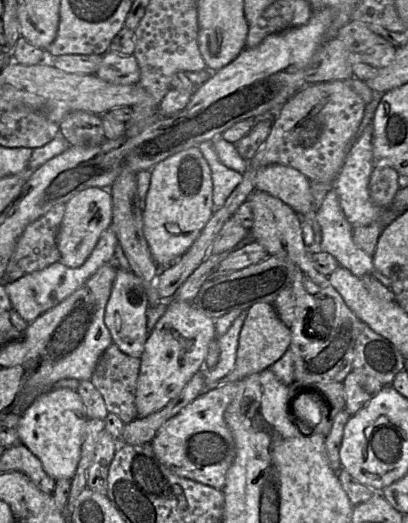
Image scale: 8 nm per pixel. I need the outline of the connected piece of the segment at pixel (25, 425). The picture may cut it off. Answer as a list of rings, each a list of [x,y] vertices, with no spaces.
[[[51,388],[38,395],[19,418],[17,433],[26,446],[41,462],[44,471],[55,481],[72,479],[81,456],[81,446],[88,416],[78,392],[67,388]]]

